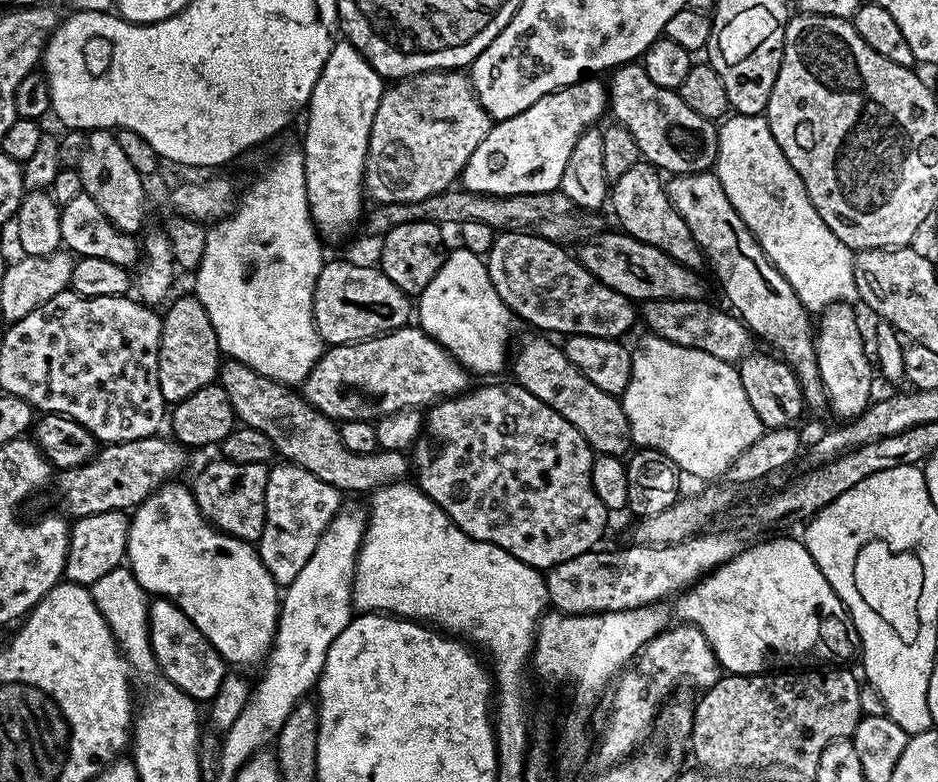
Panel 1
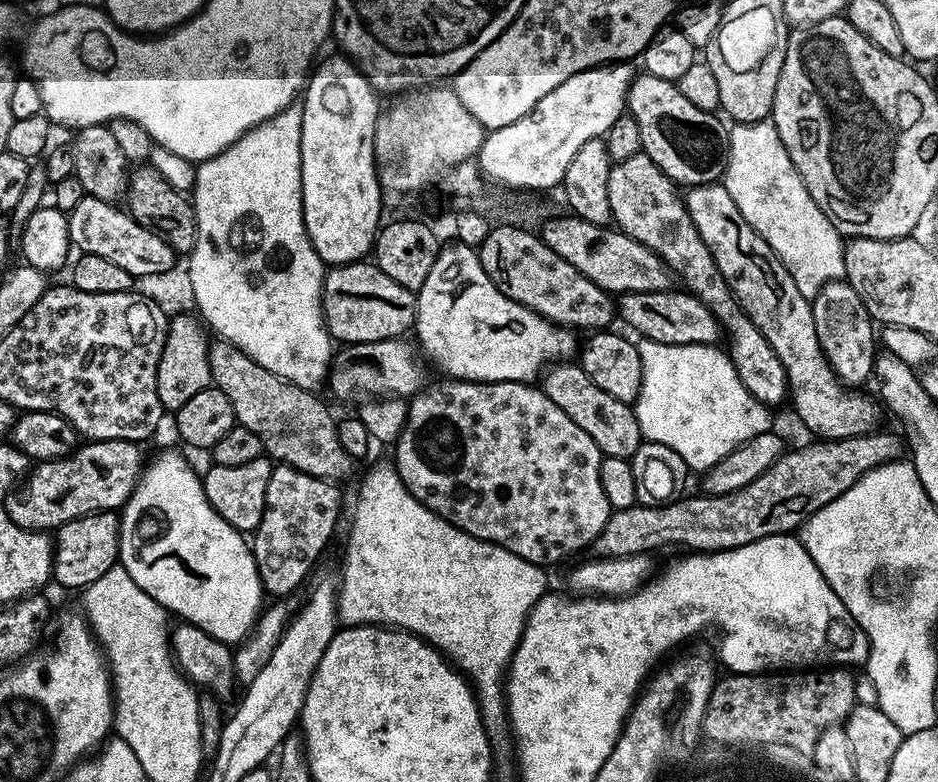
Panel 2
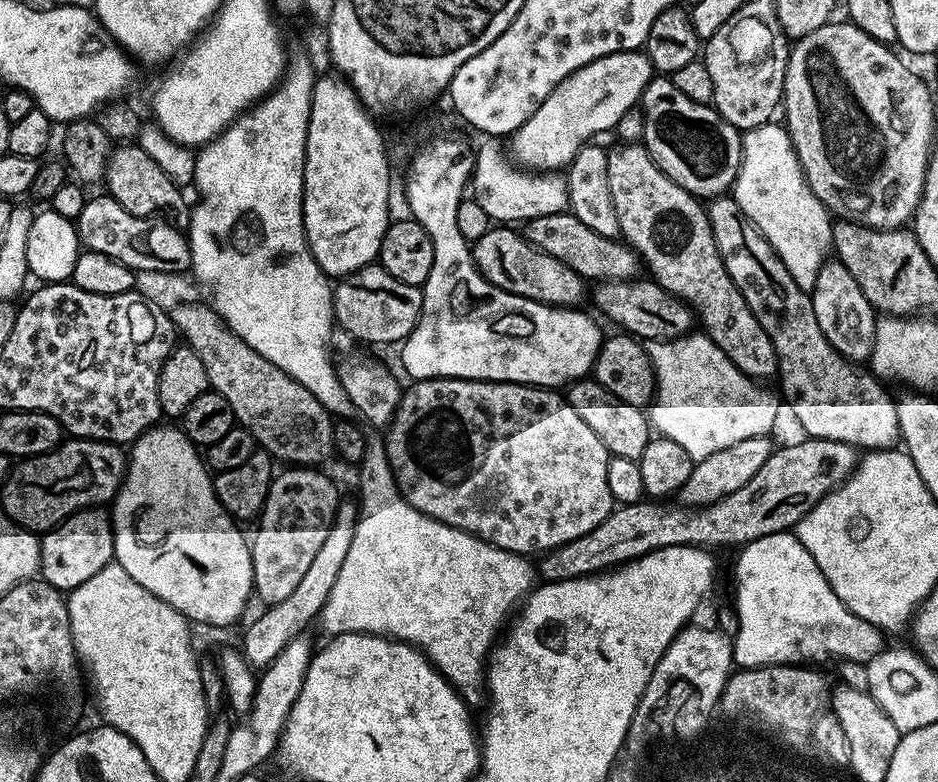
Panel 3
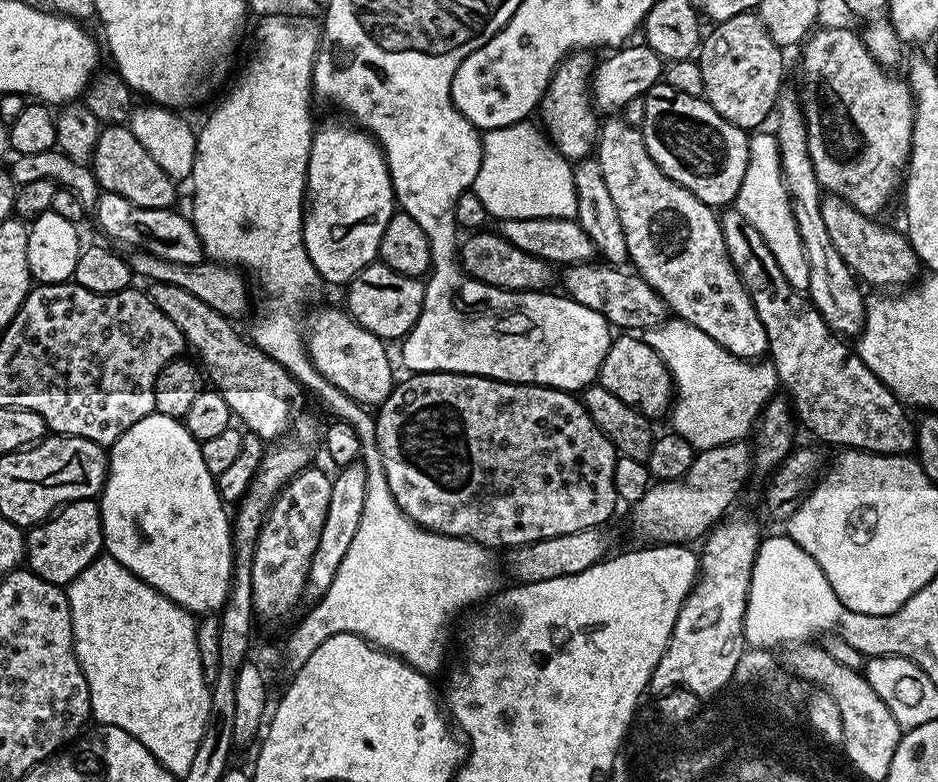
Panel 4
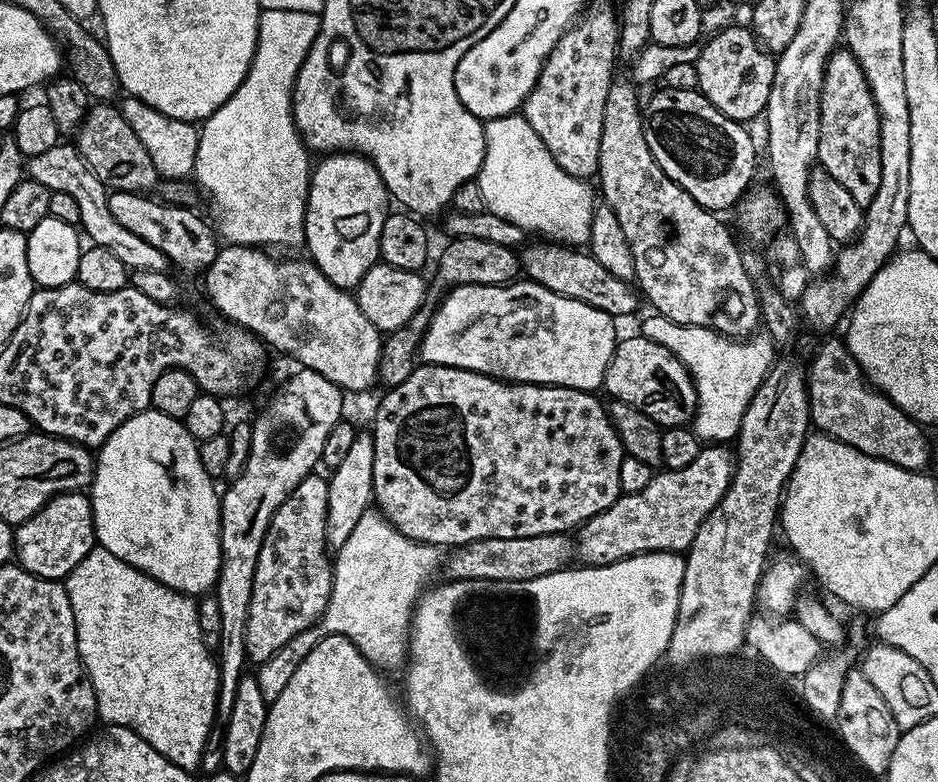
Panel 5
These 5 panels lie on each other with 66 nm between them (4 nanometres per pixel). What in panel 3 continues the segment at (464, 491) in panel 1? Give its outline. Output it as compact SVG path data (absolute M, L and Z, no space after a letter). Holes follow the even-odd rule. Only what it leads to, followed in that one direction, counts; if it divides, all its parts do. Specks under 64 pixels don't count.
M441 378L438 380L417 380L409 383L409 385L409 388L407 385L407 387L403 389L400 397L400 404L396 408L395 414L392 416L392 423L389 424L386 429L388 464L392 468L395 464L398 464L398 466L402 466L400 470L404 470L404 466L410 464L410 466L414 466L416 470L424 470L424 472L428 474L428 478L434 474L432 480L436 480L436 478L438 478L438 480L440 480L440 478L444 480L444 472L448 472L448 470L456 470L456 468L448 468L448 462L460 462L460 514L450 514L450 522L448 525L450 525L451 528L461 528L464 532L468 532L472 536L477 536L478 539L485 540L487 544L493 544L496 548L501 548L507 552L515 552L522 556L531 557L533 555L532 552L537 552L537 554L551 552L553 548L562 546L566 542L574 542L574 538L582 538L582 534L590 534L590 530L594 530L594 526L598 526L598 522L602 522L611 514L614 507L614 501L610 494L610 485L606 483L606 466L610 459L606 446L603 445L601 439L597 438L597 435L594 434L592 429L590 429L590 426L588 426L586 422L582 422L582 418L578 418L578 413L575 412L574 406L570 406L567 399L565 399L559 391L549 390L547 388L533 388L531 384L505 384L503 380L449 380L447 378ZM456 438L458 438L458 442L454 444ZM448 444L452 444L452 452L456 452L456 454L452 454L452 458L448 456L448 450L450 450ZM458 452L460 452L460 454L458 454Z

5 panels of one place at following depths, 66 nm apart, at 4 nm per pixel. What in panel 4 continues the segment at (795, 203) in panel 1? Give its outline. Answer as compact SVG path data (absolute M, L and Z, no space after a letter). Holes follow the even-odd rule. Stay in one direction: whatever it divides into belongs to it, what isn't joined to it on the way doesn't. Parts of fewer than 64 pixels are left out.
M757 131L748 141L748 165L746 174L742 178L742 186L734 201L734 208L735 211L742 214L742 218L746 218L746 222L750 222L750 226L754 226L754 230L758 230L758 234L762 234L762 242L766 242L766 246L770 246L770 254L774 254L774 262L778 262L778 270L782 270L782 274L786 274L786 282L790 282L790 286L797 288L799 292L807 293L810 270L802 238L798 234L798 222L794 220L792 213L792 200L788 197L787 186L784 185L784 171L780 165L780 147L775 135L771 131L764 131Z

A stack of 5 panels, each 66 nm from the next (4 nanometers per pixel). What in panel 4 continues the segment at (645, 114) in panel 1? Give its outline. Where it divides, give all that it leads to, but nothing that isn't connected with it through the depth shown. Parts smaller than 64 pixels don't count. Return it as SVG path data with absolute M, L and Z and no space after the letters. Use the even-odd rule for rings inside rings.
M666 83L655 84L644 96L646 118L642 125L650 158L674 182L690 190L704 204L731 205L742 186L748 165L749 133L718 114L708 101L681 94Z

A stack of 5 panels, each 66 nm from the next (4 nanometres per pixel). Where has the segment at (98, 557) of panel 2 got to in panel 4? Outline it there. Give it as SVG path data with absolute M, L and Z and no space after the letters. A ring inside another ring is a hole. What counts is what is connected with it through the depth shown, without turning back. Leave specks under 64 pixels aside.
M95 499L73 500L55 513L56 524L42 532L36 528L34 538L26 538L26 564L51 584L67 586L86 566L101 555L104 548L104 528L100 524L100 506Z

